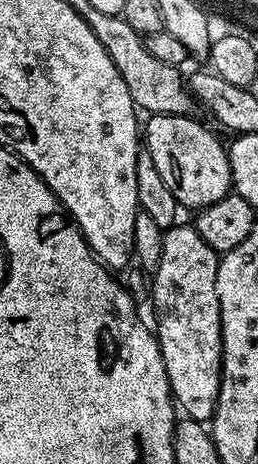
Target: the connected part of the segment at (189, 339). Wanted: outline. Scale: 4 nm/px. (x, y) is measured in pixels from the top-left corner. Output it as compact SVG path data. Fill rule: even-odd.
M175 224L165 231L164 252L160 252L160 264L152 272L150 298L154 304L153 325L156 327L158 347L164 356L164 368L168 372L168 384L174 394L175 407L185 417L206 424L216 412L222 383L222 321L220 296L216 296L216 272L220 255L193 225L182 225Z

